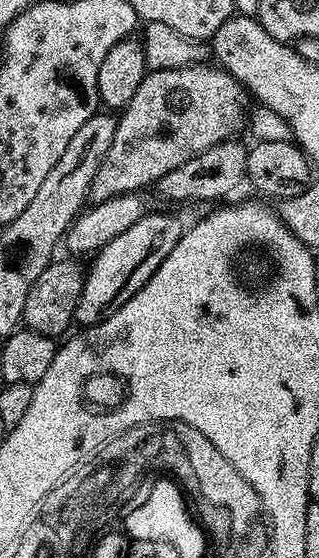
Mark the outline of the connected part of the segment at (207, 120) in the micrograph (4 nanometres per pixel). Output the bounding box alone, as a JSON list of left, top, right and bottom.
[93,65,250,204]

